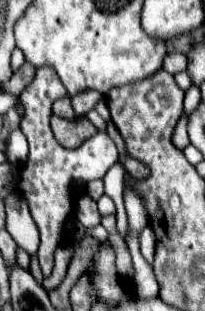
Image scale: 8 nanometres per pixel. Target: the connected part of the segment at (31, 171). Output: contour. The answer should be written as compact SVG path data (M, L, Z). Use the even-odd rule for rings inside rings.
M39 67L35 71L35 79L23 93L19 95L23 107L25 107L25 117L21 119L21 131L27 137L29 143L29 155L25 165L19 169L19 185L17 191L27 199L31 217L35 219L39 233L41 233L41 245L37 251L43 275L49 277L53 271L53 253L59 247L59 243L65 237L67 229L67 219L71 217L75 209L75 199L77 199L77 185L79 183L89 183L91 179L101 179L109 171L113 163L117 163L117 147L109 139L107 133L93 135L87 139L81 147L77 149L65 149L61 147L49 127L49 117L51 117L51 105L55 99L65 97L67 89L63 89L63 83L59 81L59 75L53 69Z

